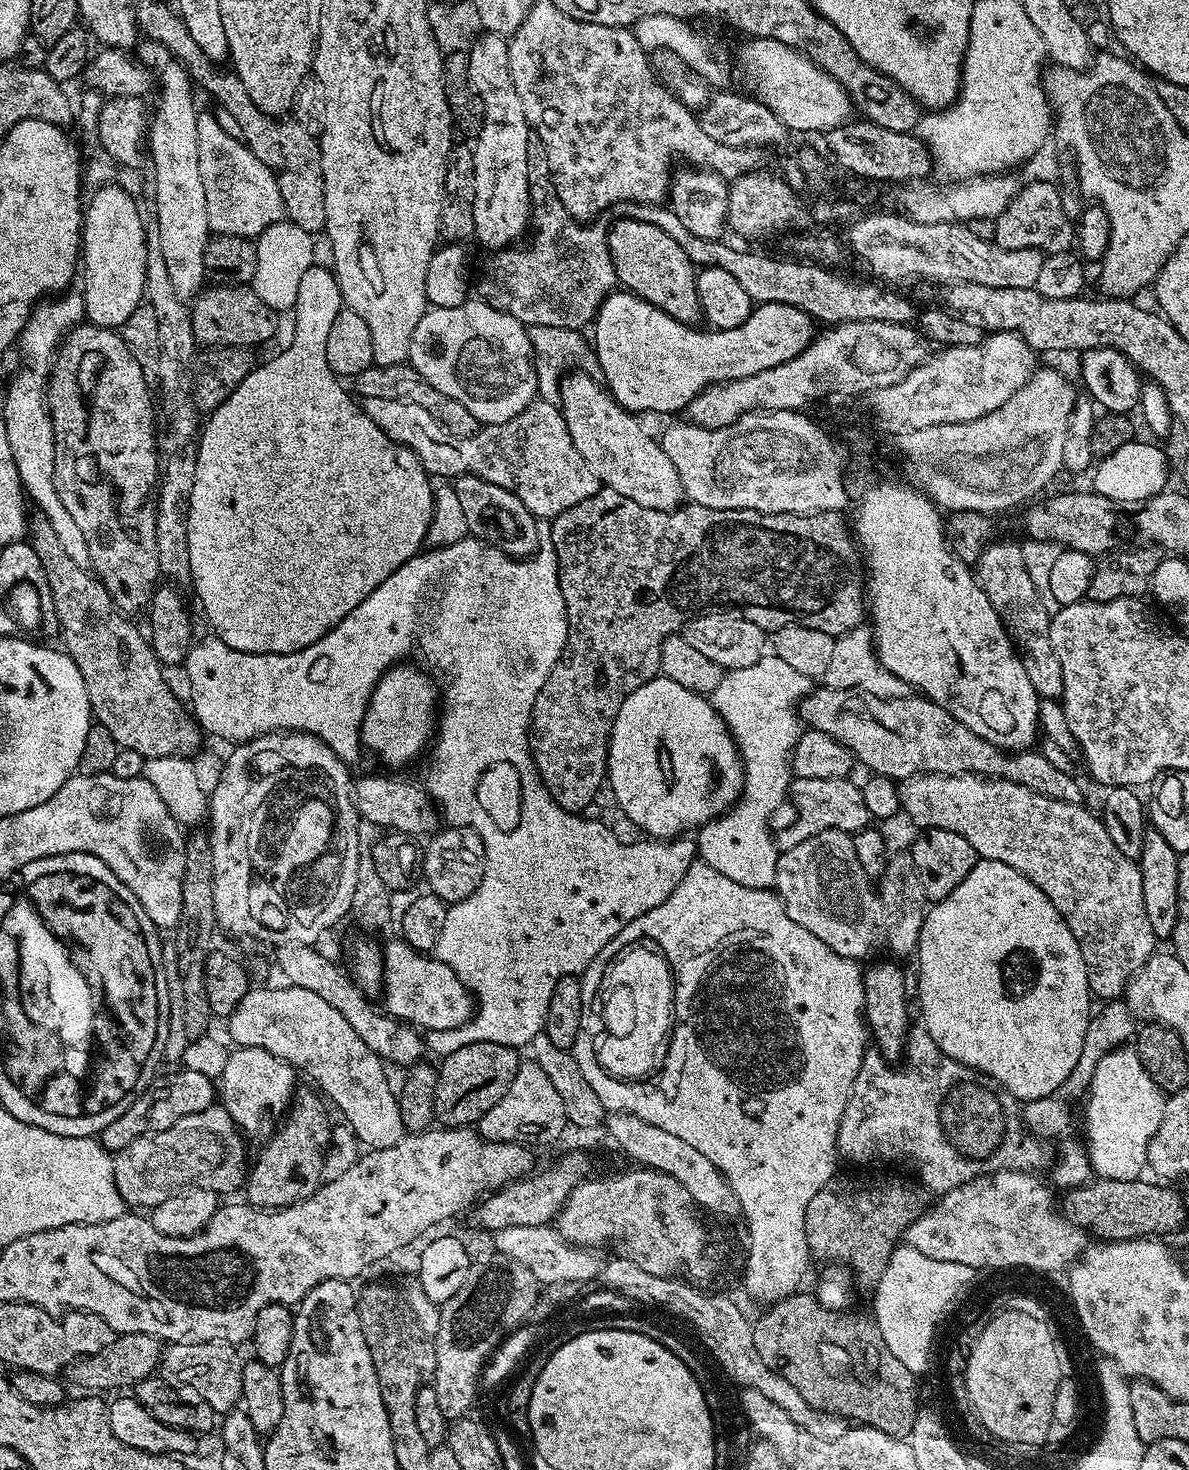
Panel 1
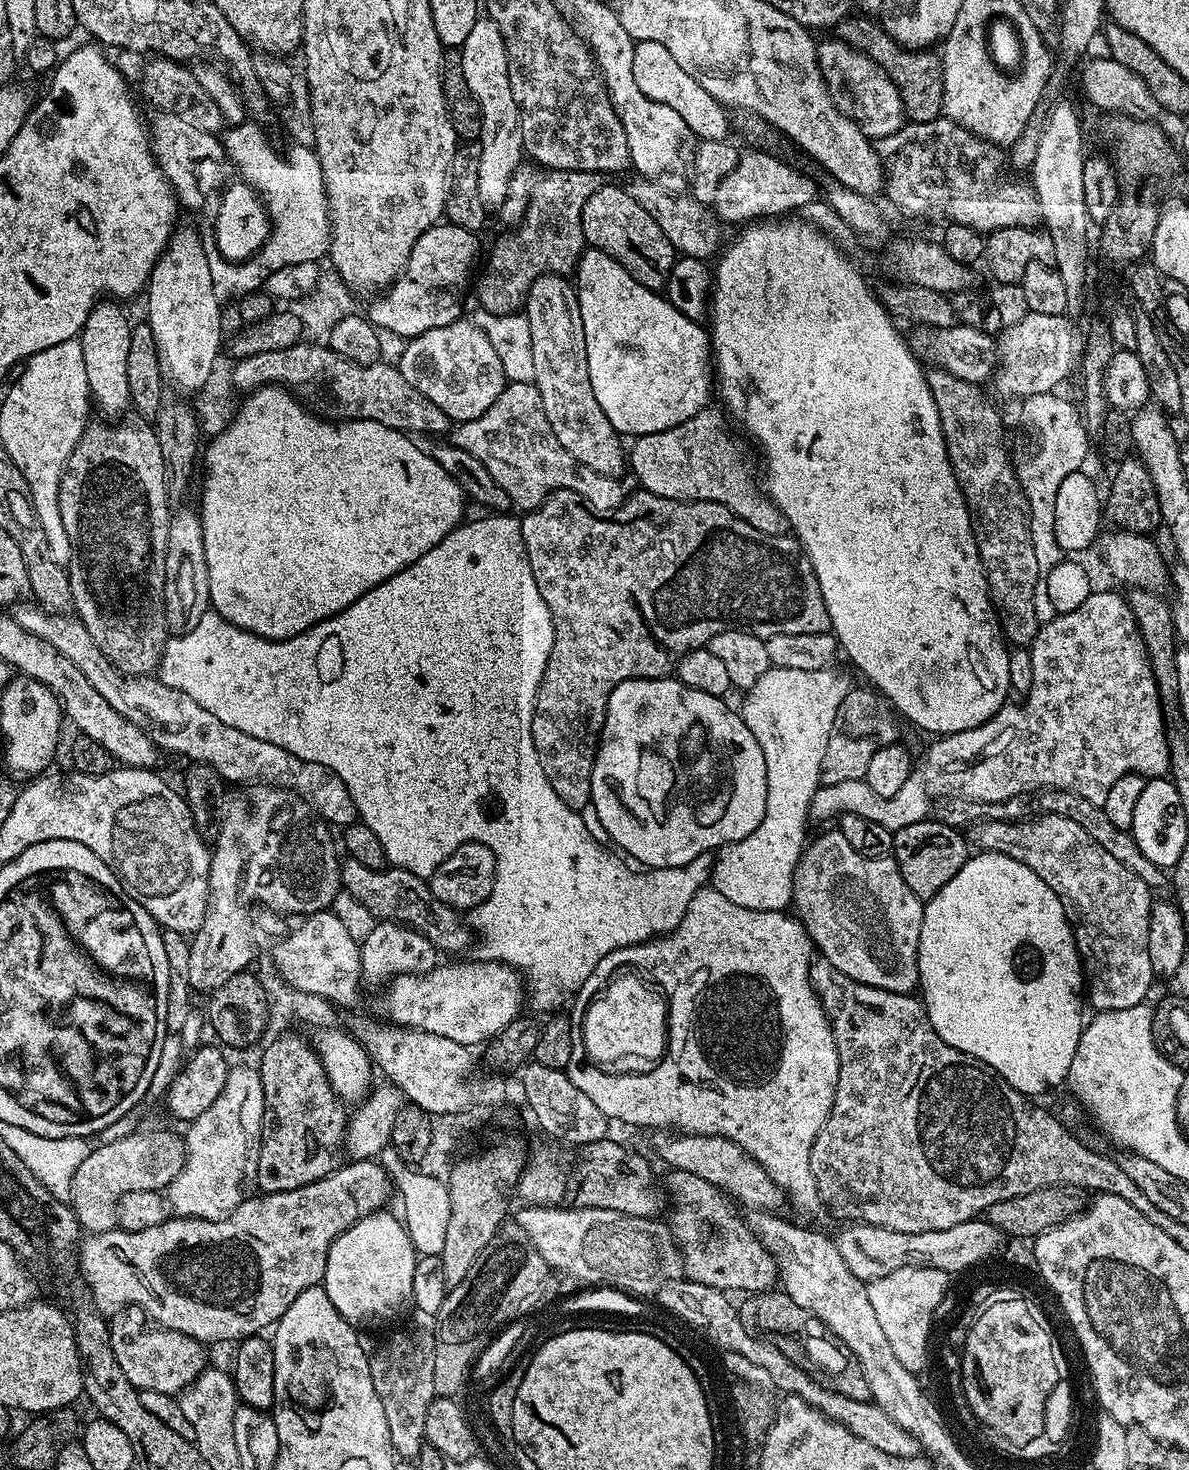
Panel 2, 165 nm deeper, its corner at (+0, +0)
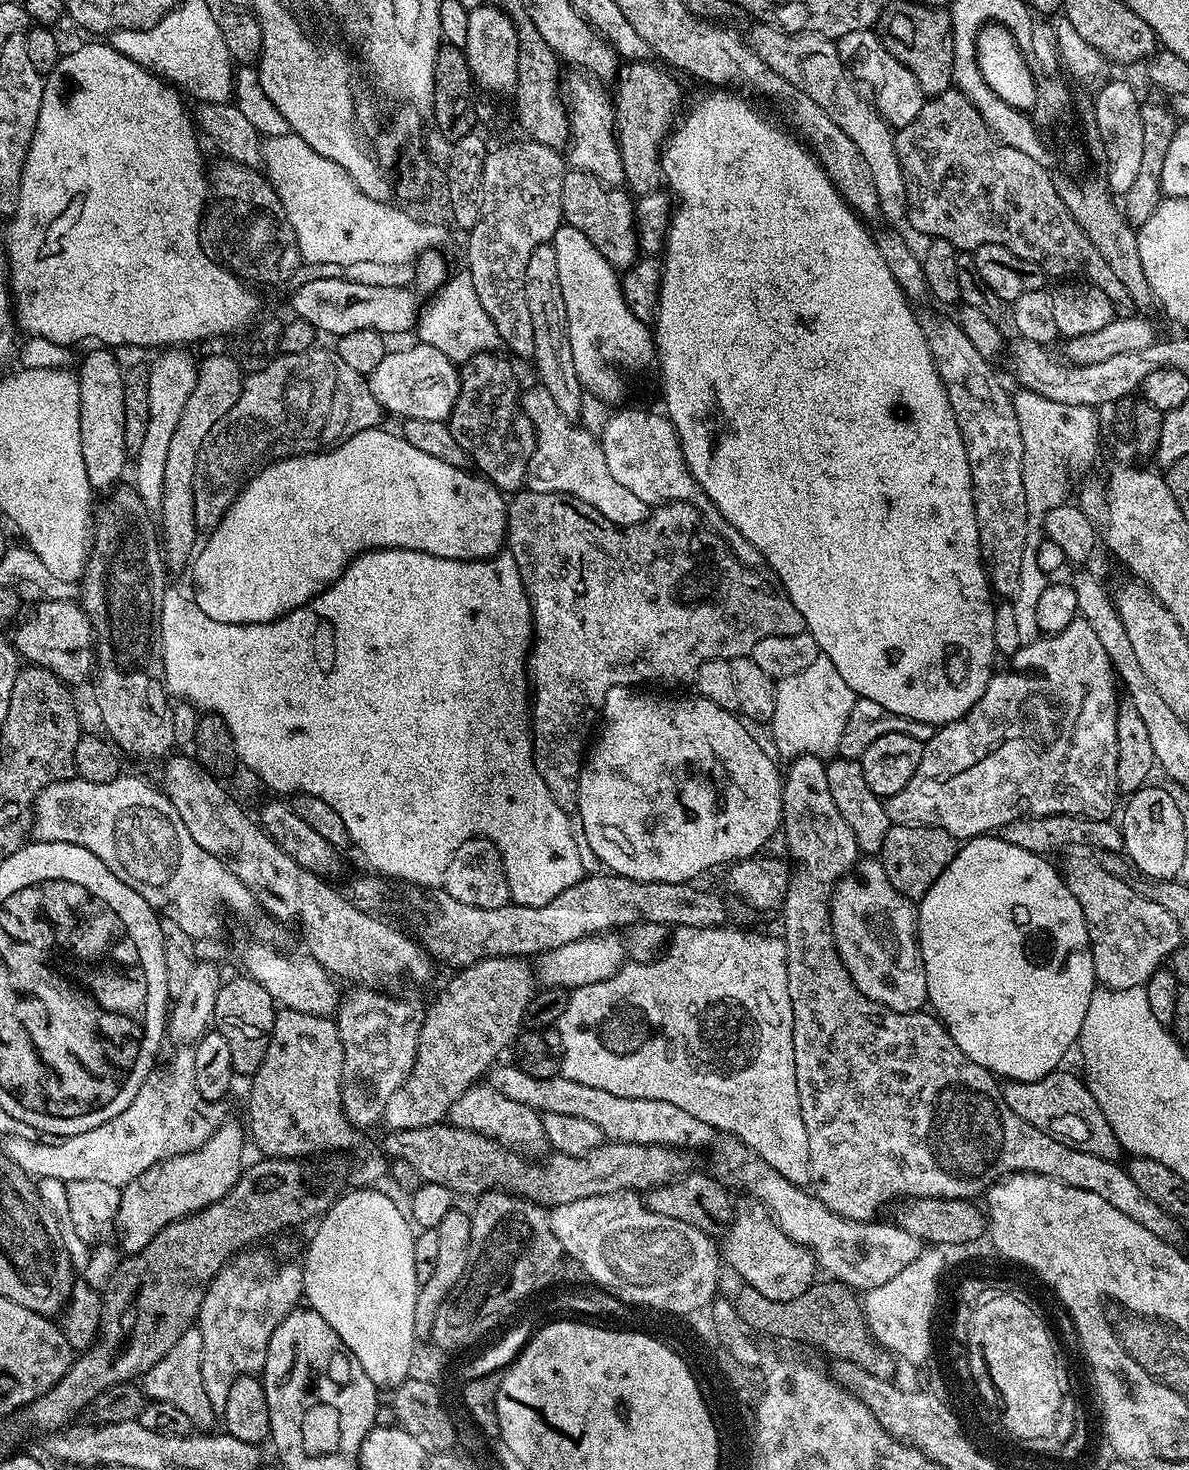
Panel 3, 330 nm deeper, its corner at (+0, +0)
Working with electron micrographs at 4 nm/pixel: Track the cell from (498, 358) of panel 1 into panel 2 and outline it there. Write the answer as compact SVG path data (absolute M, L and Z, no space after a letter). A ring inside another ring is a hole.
M467 318L453 324L426 330L420 336L407 341L400 356L400 373L430 402L442 406L449 421L477 420L502 394L506 383L504 367L498 358L498 350L490 346L490 338L479 323L471 324Z

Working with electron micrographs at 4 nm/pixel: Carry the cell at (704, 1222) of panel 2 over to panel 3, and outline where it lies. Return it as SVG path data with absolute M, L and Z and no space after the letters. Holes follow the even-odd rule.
M751 1198L737 1199L732 1214L732 1224L722 1237L722 1260L741 1276L743 1283L749 1288L758 1290L758 1294L766 1294L766 1298L774 1298L778 1302L786 1302L790 1298L798 1298L798 1294L806 1294L818 1276L818 1265L815 1255L798 1242L794 1242L776 1225L774 1217L764 1209L763 1204Z

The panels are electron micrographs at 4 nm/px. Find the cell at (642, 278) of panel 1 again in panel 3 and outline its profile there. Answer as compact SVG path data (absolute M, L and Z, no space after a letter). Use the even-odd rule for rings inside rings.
M565 171L562 178L562 210L564 220L582 230L582 234L594 242L594 250L598 250L598 254L602 254L602 258L606 258L613 268L623 270L636 263L638 241L634 200L623 187L604 184L588 172Z

